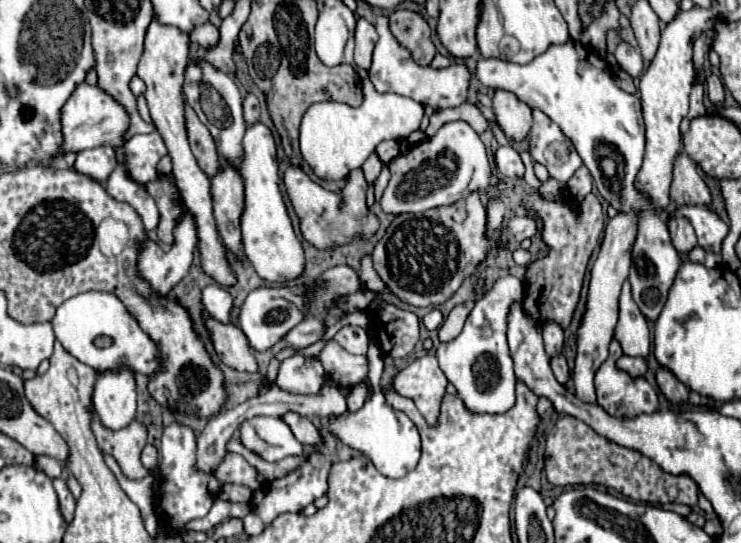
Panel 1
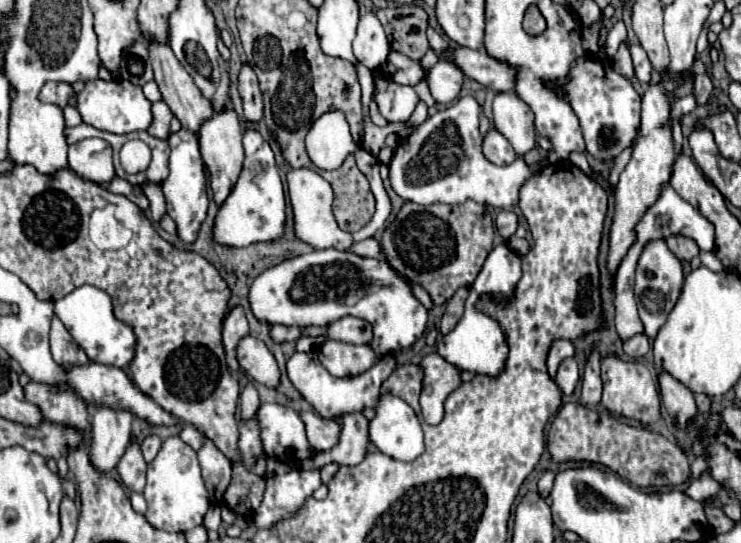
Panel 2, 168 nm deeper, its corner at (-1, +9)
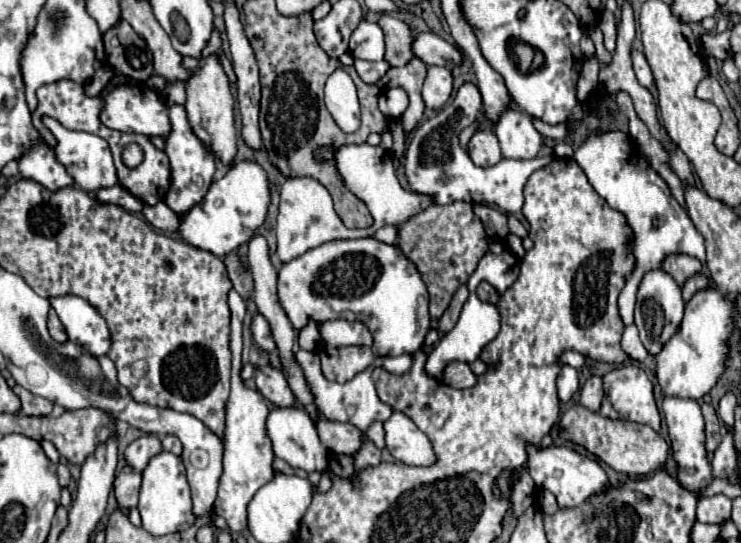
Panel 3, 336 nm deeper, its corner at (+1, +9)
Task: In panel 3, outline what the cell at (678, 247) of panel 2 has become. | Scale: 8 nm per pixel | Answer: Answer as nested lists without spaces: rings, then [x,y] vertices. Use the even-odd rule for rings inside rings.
[[[671,253],[663,261],[663,269],[671,273],[679,285],[683,285],[683,281],[687,281],[687,277],[691,277],[691,273],[697,273],[701,267],[703,265],[699,263],[697,257],[685,253]]]

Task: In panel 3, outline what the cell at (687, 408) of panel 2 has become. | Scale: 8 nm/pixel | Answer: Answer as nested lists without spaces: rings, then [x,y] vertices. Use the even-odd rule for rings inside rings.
[[[663,397],[663,413],[669,427],[669,439],[671,439],[671,451],[675,461],[679,463],[679,483],[689,489],[691,493],[697,493],[701,487],[705,487],[711,481],[711,467],[707,461],[705,451],[705,425],[701,407],[695,399],[681,399],[681,397]]]

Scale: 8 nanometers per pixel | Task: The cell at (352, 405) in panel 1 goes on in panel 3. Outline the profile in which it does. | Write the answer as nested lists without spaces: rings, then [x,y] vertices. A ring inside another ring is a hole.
[[[363,437],[359,451],[353,453],[353,463],[357,469],[365,469],[369,465],[381,463],[381,451],[375,447],[375,443],[369,437]]]

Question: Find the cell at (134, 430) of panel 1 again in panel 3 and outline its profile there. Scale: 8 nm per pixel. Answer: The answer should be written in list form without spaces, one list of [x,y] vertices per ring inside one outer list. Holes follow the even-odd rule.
[[[125,465],[119,471],[119,475],[115,477],[115,497],[117,497],[121,509],[137,507],[139,487],[141,487],[141,473],[137,473],[133,467]]]

